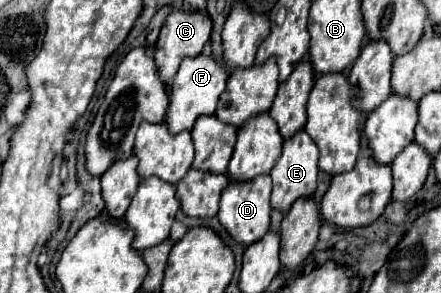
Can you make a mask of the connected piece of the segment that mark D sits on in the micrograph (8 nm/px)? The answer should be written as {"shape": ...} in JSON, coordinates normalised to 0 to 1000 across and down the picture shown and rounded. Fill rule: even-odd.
{"shape":[[[583,597],[569,618],[528,618],[519,611],[519,631],[501,659],[501,706],[497,706],[497,754],[501,768],[528,802],[542,829],[578,829],[610,788],[610,734],[615,734],[615,604],[610,597]]]}

